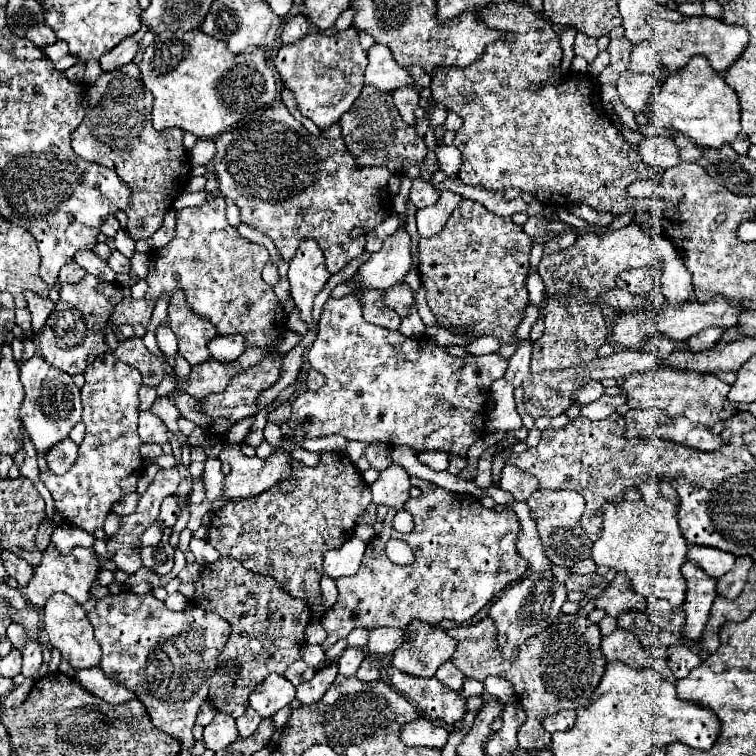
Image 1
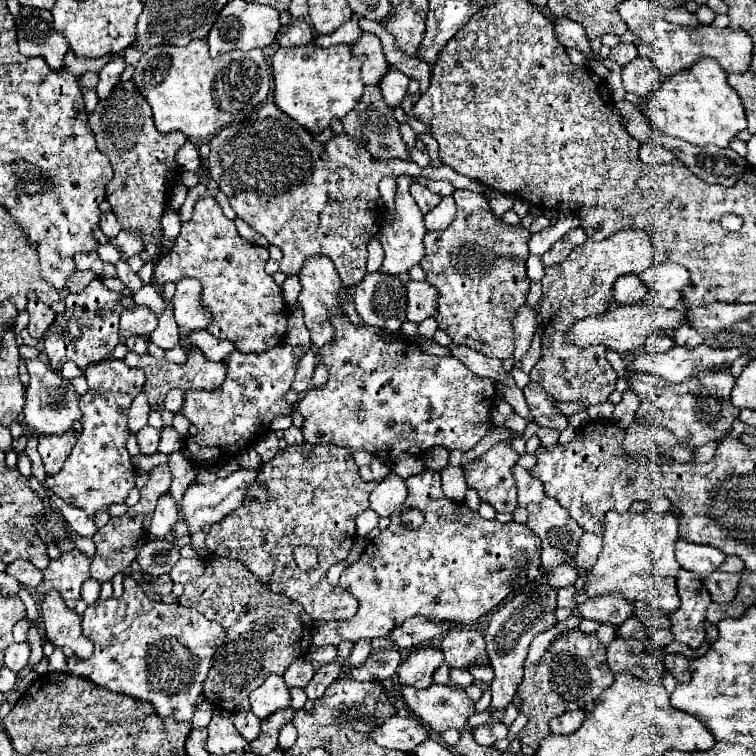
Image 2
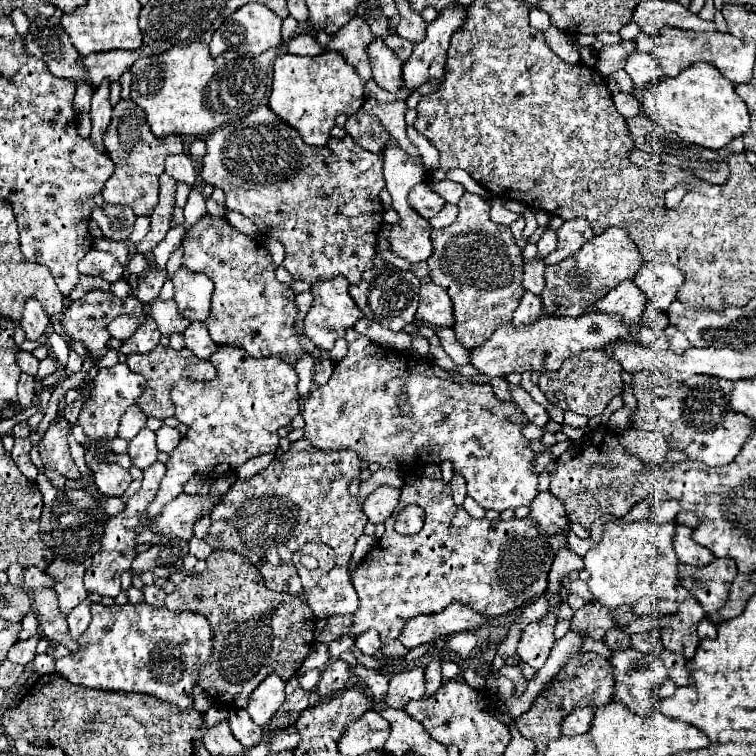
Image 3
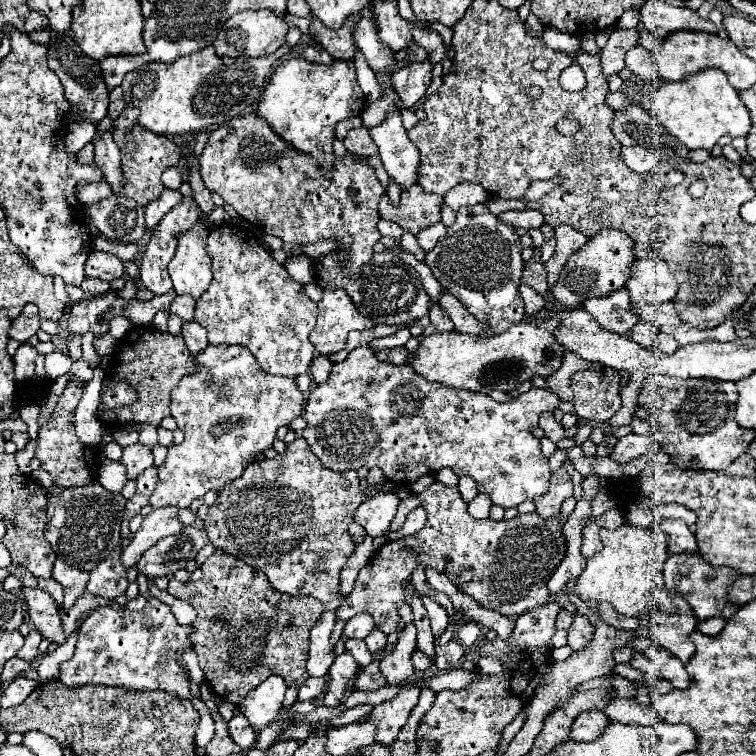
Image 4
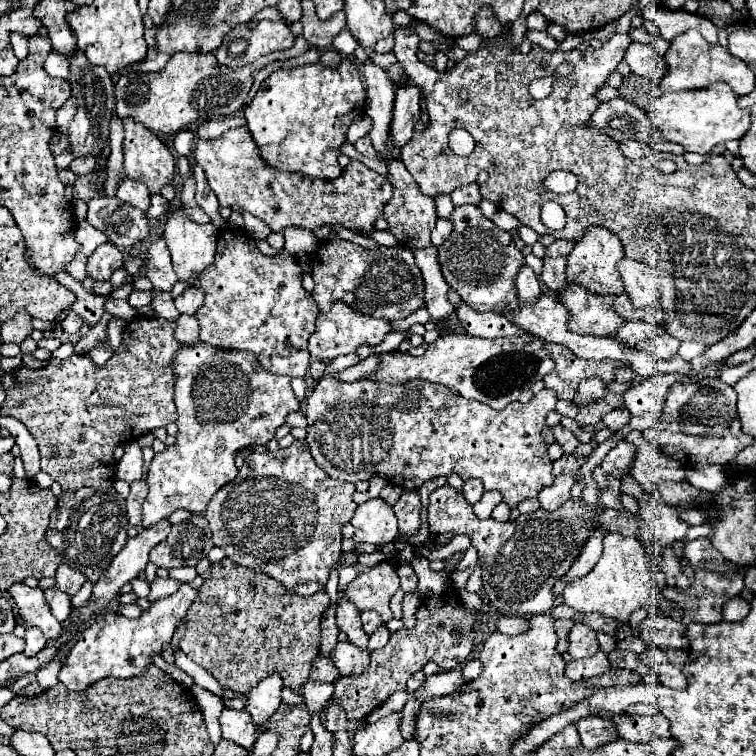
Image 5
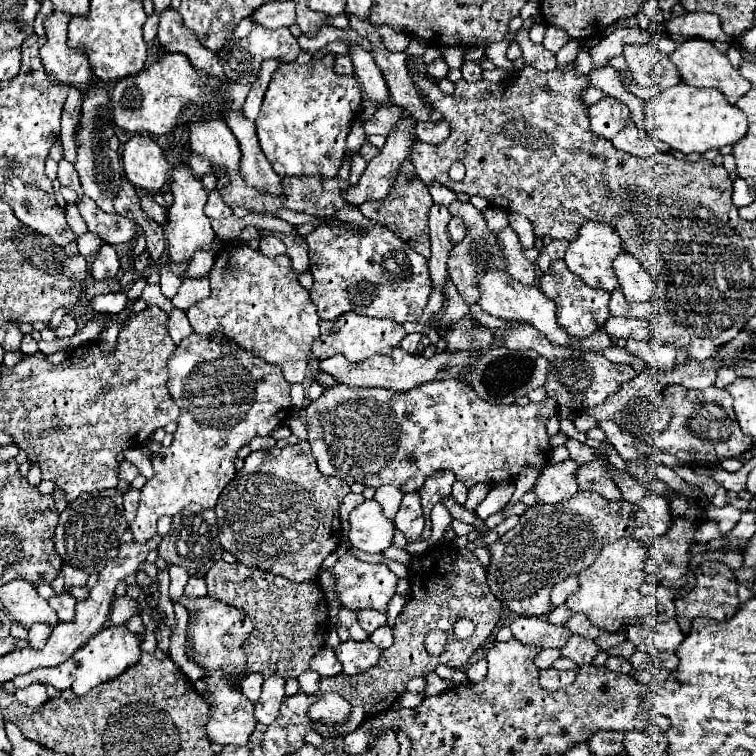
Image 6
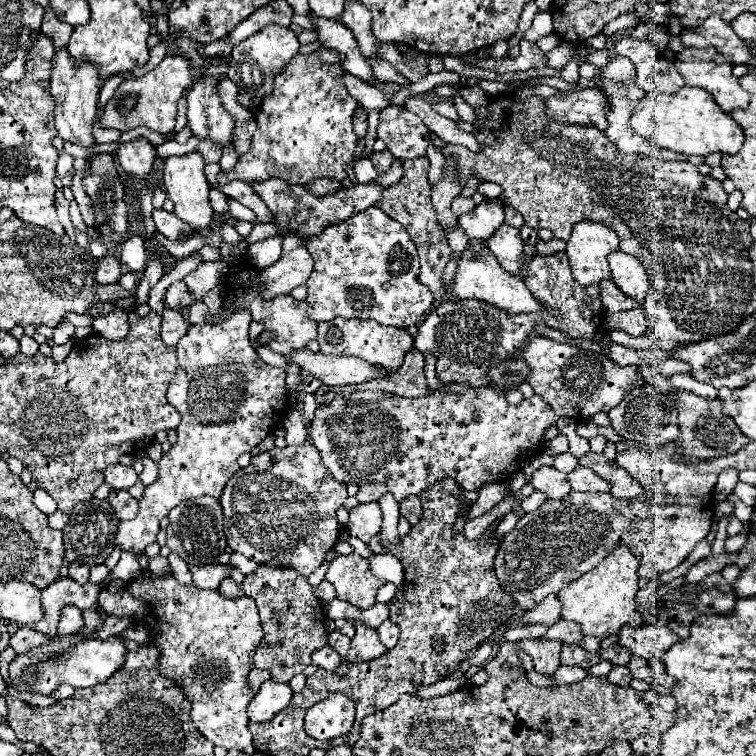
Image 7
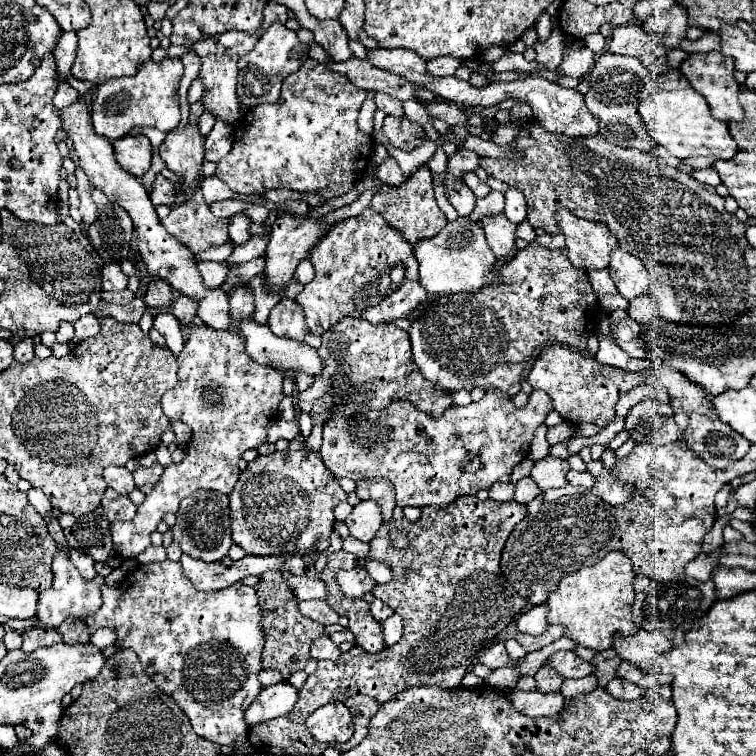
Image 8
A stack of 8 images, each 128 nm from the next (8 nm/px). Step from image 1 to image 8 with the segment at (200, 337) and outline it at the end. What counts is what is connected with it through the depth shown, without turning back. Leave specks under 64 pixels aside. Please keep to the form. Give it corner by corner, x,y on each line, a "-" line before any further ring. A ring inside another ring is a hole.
188,122
182,128
170,130
160,146
160,156
172,172
184,178
184,182
178,184
180,192
192,198
200,184
198,176
202,174
204,160
204,138
198,130
198,124

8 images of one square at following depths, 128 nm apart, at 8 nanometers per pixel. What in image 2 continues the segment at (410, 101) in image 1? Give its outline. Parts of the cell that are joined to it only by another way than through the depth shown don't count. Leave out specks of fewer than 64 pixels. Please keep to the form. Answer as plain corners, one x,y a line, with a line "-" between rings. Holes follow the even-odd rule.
390,66
386,70
386,74
382,76
378,86
380,86
382,96
384,96
388,106
396,108
396,106
402,104
402,100
406,96
406,90
408,90
408,82
410,82
410,78
406,74
402,74
400,70
396,70
394,66

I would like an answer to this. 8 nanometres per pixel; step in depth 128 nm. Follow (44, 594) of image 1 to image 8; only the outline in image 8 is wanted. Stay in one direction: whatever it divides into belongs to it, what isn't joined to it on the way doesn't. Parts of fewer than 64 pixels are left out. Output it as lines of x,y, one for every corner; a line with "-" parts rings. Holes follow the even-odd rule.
72,550
72,562
74,562
74,566
80,570
80,574
86,578
86,580
92,580
92,578
96,578
96,570
94,570
94,560
86,554
86,552
82,552
82,550

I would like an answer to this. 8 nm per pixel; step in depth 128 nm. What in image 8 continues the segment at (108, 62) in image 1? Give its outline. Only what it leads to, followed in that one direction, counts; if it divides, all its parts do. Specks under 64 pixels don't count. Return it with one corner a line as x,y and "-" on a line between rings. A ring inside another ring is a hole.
198,188
196,196
180,206
162,220
162,226
180,242
184,242
194,254
202,254
208,248
222,246
228,242
230,218
216,218

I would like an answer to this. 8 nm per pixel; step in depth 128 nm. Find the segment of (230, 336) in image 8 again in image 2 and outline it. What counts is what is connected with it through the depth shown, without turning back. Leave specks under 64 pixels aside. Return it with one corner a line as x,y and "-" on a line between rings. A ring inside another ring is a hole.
278,344
262,354
242,354
238,350
230,352
224,362
228,364
226,380
218,390
186,390
184,406
180,414
184,414
198,432
188,436
184,442
186,460
200,466
220,466
232,458
236,458
242,450
252,446
258,432
266,432
270,422
286,414
294,412
294,404
284,396
290,390
296,374
296,360
292,356
290,344
-
164,494
158,504
156,504
156,510
154,510
154,516
152,516
152,526
150,526
150,534
154,534
158,540
162,540
170,528
174,526
174,522
178,520
178,510
176,510
176,504
172,500
170,494

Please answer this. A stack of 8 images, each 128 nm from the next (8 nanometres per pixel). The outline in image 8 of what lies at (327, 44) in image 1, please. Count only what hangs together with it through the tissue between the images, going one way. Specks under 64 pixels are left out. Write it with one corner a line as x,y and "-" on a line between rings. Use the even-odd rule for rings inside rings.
306,60
306,64
290,74
282,84
282,94
276,104
262,104
248,112
248,126
234,128
234,144
226,158
218,162
216,176
222,178
234,192
244,196
264,194
274,188
286,188
294,192
324,192
330,198
338,198
352,190
356,172
362,172
374,140
358,128
358,112
366,98
366,90
356,88
346,76
328,70
326,64

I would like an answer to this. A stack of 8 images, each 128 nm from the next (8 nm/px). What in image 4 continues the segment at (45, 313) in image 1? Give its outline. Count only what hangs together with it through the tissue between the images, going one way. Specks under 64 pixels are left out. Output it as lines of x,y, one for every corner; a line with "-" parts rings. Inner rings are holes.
34,304
24,306
20,316
12,320
12,326
8,330
8,336
18,342
28,342
38,332
38,308

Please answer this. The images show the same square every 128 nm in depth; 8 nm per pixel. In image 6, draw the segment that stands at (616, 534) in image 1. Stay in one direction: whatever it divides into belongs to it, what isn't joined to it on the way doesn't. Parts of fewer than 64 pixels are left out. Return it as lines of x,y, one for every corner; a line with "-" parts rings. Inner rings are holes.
620,538
608,544
602,550
598,560
588,566
578,576
578,590
566,600
566,606
572,612
580,612
588,616
588,620
606,632
616,632
624,620
646,618
646,606
656,604
656,598
642,596
640,584
644,584
644,548
636,542
636,538

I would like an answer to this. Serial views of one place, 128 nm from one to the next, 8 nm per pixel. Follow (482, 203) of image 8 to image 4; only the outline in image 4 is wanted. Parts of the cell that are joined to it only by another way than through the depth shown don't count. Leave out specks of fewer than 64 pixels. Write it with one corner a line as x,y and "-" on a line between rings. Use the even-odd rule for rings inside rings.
522,210
522,212
504,212
504,214
500,214
498,216
502,222
506,222
506,224
510,224
510,226
514,226
514,228
524,228
524,230
528,230
528,228
540,228
542,224
544,224
544,216
540,214
540,212
536,212
536,210
-
438,222
438,224
422,230
422,234
418,234
418,244
420,244
422,250
428,252
428,250
434,248
434,244
436,244
444,234
446,234
446,226
444,226
442,222

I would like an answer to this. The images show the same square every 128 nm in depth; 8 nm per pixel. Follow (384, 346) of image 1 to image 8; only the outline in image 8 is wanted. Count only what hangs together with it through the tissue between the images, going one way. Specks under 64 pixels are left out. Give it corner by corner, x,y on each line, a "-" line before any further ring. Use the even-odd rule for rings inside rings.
500,390
486,392
480,402
468,406
452,406
442,418
430,418
422,414
410,402
392,402
386,410
368,410
358,418
334,418
324,426
324,442
320,448
322,462
336,478
368,480
388,478
396,488
396,504
406,506
448,506
460,496
476,494
482,488
490,488
494,482
510,482
512,468
526,458
534,430
552,412
550,396
542,390
534,390
526,408
516,408
510,398

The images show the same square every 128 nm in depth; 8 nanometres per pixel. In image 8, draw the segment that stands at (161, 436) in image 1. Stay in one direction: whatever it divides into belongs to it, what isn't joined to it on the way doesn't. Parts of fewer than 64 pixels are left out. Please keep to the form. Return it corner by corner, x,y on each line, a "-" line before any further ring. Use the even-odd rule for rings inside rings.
110,466
110,468
106,468
104,470
104,480
118,494
130,494
136,488
132,472
128,472
124,466

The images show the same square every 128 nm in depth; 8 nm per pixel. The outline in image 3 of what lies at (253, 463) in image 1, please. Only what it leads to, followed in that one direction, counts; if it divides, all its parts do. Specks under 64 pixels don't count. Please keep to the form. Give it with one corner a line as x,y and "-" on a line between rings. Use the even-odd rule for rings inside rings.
182,494
170,504
166,504
160,512
160,516
152,518
148,522
148,528
156,536
172,536
172,538
182,538
190,540
192,538
192,528
194,520
198,514
204,514
204,510
212,510
216,504
210,500
210,496
200,498
200,496
188,496

